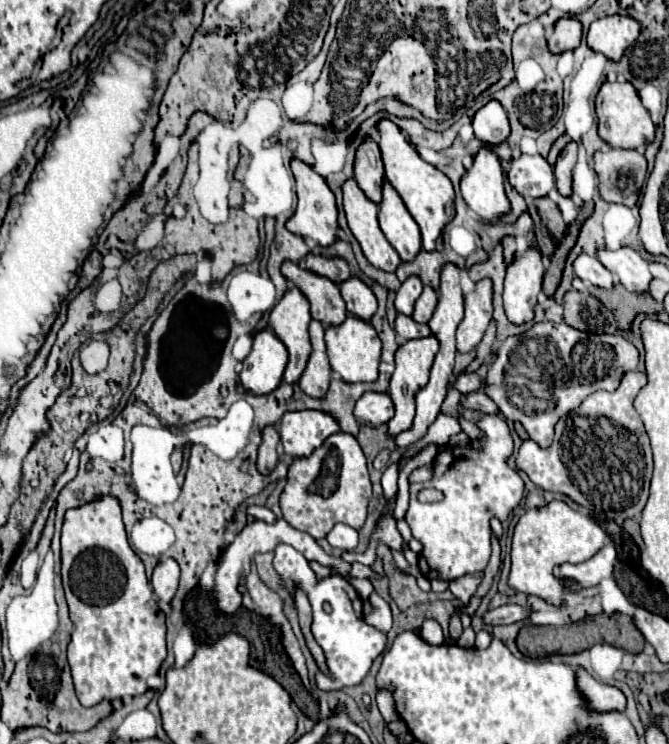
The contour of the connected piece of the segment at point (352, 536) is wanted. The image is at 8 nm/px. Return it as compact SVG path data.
M340 523L340 525L334 525L334 529L328 533L328 543L334 547L356 547L358 533L356 529Z

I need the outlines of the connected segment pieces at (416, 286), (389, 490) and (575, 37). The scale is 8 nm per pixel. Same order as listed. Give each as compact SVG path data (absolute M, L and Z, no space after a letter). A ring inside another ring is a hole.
M410 275L410 277L402 283L402 287L396 291L396 301L394 301L396 311L400 311L400 313L404 313L404 315L412 315L414 303L416 303L416 299L420 297L422 287L424 287L424 283L420 281L420 277L418 277L418 275Z
M392 463L382 475L382 489L386 503L392 503L396 497L396 481L398 481L398 463Z
M562 17L548 33L548 47L552 53L576 49L582 39L582 23L576 17Z

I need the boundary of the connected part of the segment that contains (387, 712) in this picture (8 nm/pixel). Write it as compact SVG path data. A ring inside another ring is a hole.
M382 687L382 689L376 691L376 703L378 703L378 709L380 709L386 723L392 723L392 721L398 719L396 705L394 705L394 699L392 699L392 691L388 687Z

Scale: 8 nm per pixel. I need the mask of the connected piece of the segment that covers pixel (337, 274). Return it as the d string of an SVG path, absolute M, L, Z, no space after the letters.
M308 253L304 267L312 269L314 273L320 273L336 283L350 277L350 267L342 257L324 257L324 255L316 255L316 253Z

